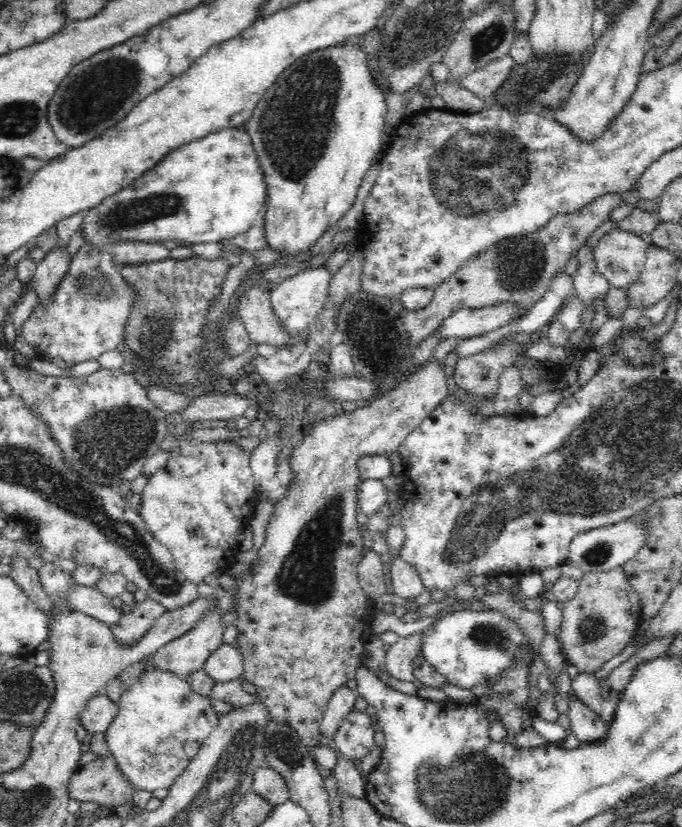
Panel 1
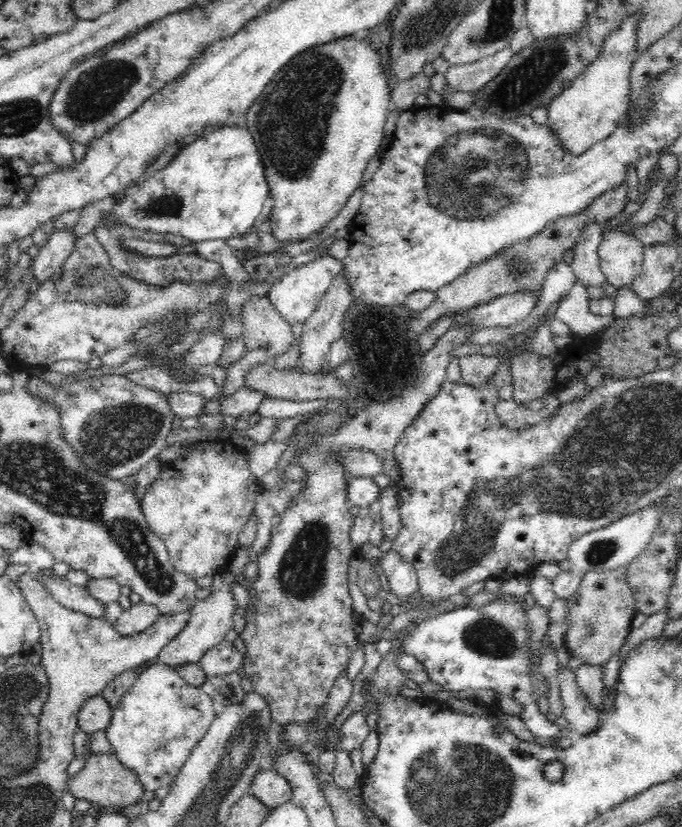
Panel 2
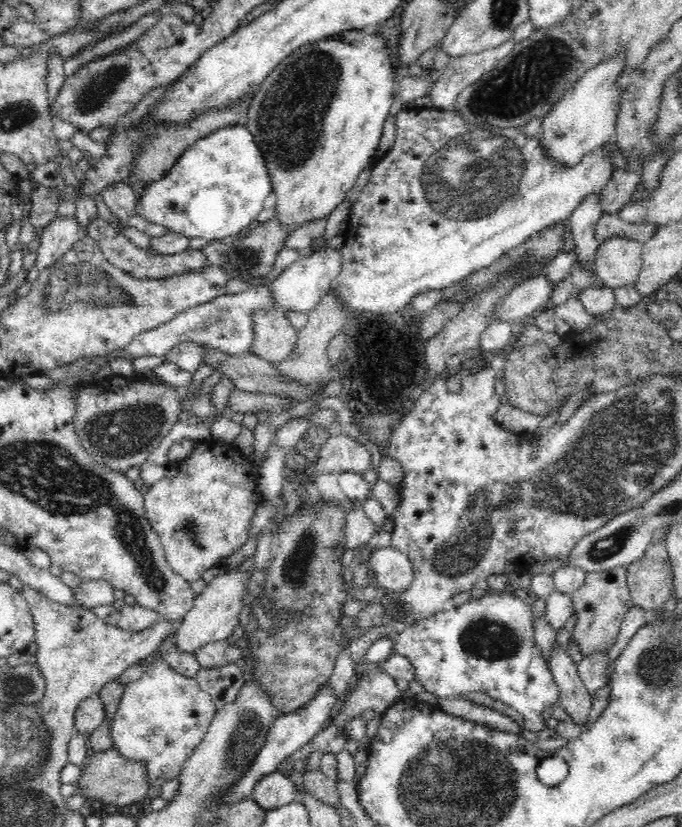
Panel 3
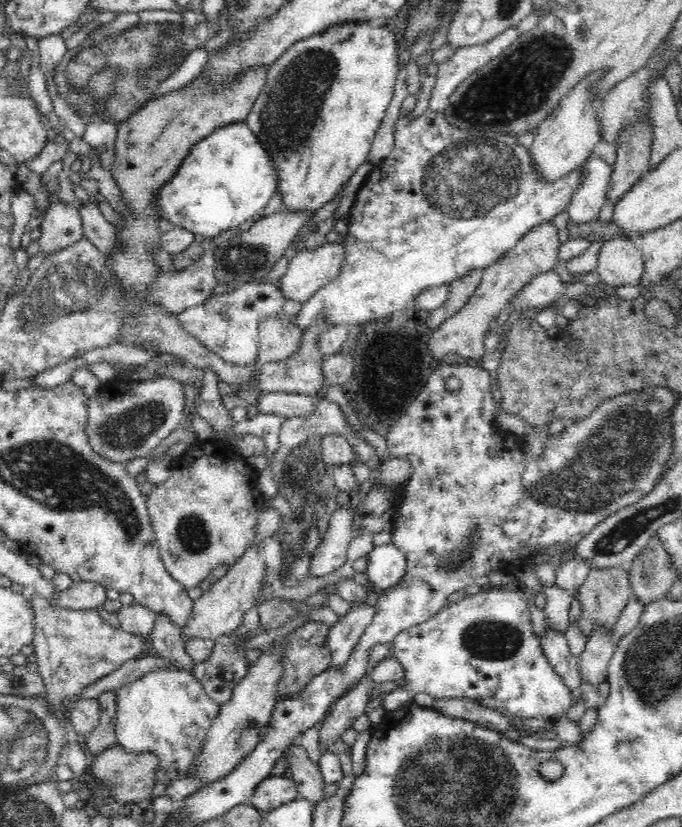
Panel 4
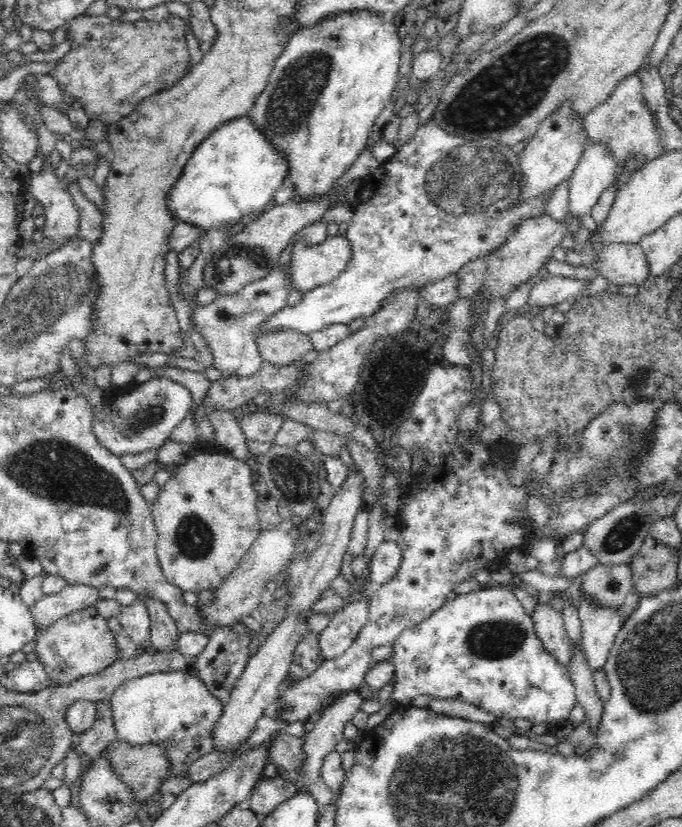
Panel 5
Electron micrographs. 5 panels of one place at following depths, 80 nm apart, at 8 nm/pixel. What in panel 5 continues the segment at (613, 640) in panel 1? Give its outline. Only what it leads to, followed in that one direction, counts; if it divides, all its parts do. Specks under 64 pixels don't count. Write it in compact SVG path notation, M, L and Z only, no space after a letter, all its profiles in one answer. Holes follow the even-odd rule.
M599 562L582 579L582 594L603 608L621 608L628 593L634 590L632 570L628 563L607 565Z

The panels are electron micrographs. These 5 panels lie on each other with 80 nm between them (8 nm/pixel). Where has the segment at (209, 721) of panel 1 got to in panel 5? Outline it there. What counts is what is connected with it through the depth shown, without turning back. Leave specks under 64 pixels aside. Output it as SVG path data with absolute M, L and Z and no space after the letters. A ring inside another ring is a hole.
M178 670L145 674L123 682L114 690L109 701L112 706L113 724L118 740L126 741L132 746L164 741L166 753L170 759L170 774L168 776L187 774L193 762L214 749L212 734L222 717L224 702L210 693L210 689L206 687L206 683L200 677Z

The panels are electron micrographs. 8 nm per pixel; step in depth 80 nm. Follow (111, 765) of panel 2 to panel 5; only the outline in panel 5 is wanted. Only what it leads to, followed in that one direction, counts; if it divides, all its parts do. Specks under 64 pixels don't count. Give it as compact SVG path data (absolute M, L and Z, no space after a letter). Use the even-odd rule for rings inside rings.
M116 740L105 748L102 755L108 757L108 761L112 763L112 769L128 785L130 792L134 793L134 800L138 804L158 793L160 786L169 778L170 759L168 759L164 741L148 745L132 746L126 741Z

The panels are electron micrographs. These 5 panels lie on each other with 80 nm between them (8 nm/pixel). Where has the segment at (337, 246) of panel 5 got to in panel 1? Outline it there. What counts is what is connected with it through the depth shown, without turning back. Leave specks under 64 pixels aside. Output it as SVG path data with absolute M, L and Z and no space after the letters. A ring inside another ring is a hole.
M325 264L318 268L306 268L296 275L286 278L281 284L273 286L269 291L272 308L282 329L288 336L294 336L296 332L304 332L310 326L314 318L323 308L328 294L329 284L335 274Z

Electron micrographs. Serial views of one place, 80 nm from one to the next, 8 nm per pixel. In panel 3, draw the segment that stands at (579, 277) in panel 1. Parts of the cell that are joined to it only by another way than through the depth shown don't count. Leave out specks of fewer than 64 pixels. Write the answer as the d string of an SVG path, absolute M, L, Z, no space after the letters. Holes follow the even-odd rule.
M592 193L589 197L582 199L582 202L578 203L578 206L572 211L569 216L569 226L571 227L571 232L573 233L573 240L575 241L576 260L584 269L588 271L594 271L594 276L596 274L595 270L599 265L598 250L600 242L595 239L595 227L597 225L598 219L602 216L602 203L600 203L599 193Z

